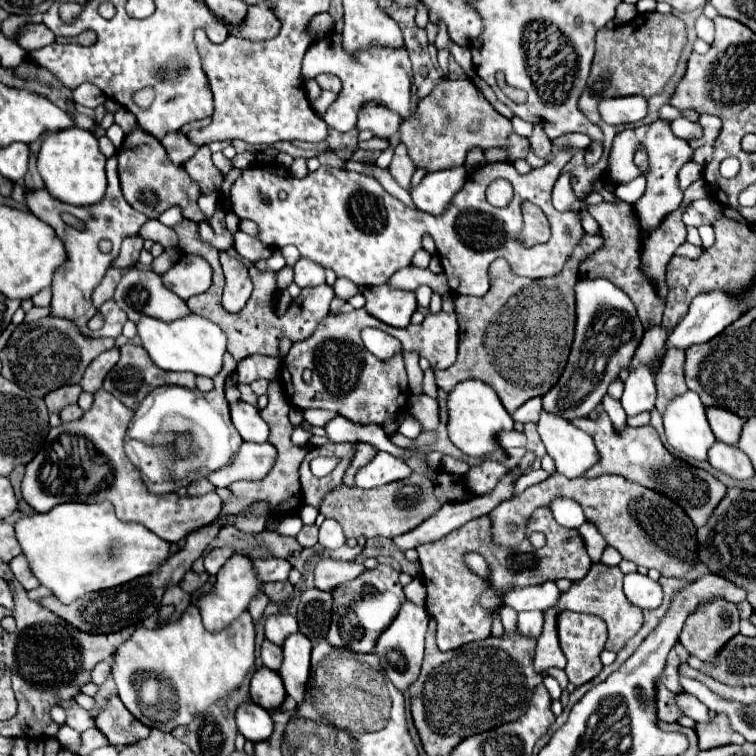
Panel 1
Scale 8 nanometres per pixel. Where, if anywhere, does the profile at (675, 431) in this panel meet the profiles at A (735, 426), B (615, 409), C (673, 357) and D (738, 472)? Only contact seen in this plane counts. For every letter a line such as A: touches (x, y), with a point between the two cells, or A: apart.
A: touches (709, 424)
B: apart
C: touches (673, 398)
D: touches (708, 449)

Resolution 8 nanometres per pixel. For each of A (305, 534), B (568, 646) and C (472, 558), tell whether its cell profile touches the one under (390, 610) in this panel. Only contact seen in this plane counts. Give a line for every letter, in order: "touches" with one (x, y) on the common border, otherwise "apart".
A: apart
B: apart
C: apart

